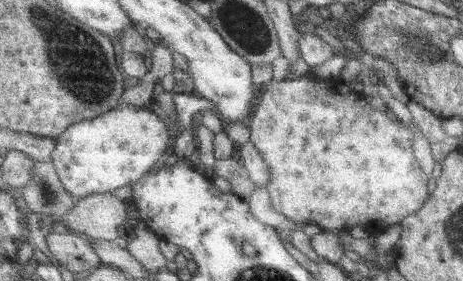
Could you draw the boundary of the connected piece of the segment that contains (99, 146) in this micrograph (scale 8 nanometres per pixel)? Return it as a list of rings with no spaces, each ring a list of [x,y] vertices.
[[[120,103],[109,113],[72,126],[58,141],[54,165],[64,187],[75,198],[113,193],[138,183],[169,154],[168,125],[149,107]]]

